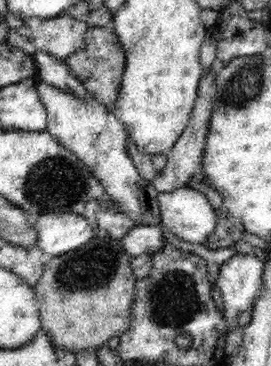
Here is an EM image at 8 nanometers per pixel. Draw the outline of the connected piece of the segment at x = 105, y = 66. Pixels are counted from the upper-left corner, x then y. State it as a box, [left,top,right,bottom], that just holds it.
[64,25,126,108]

